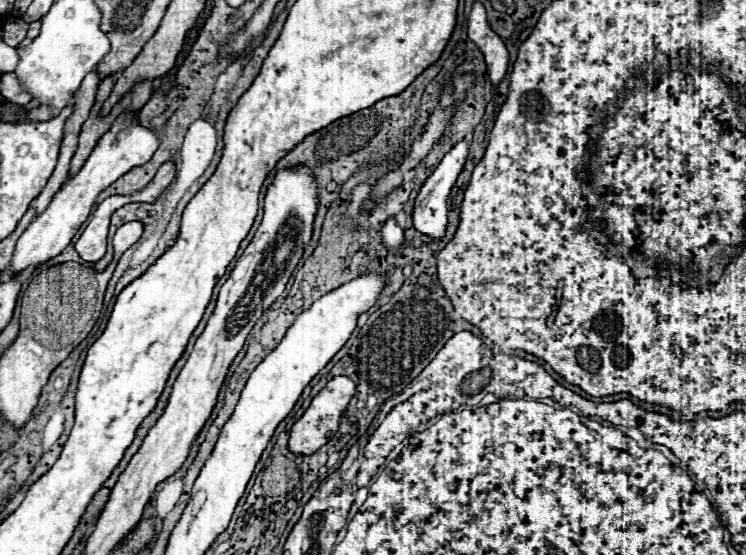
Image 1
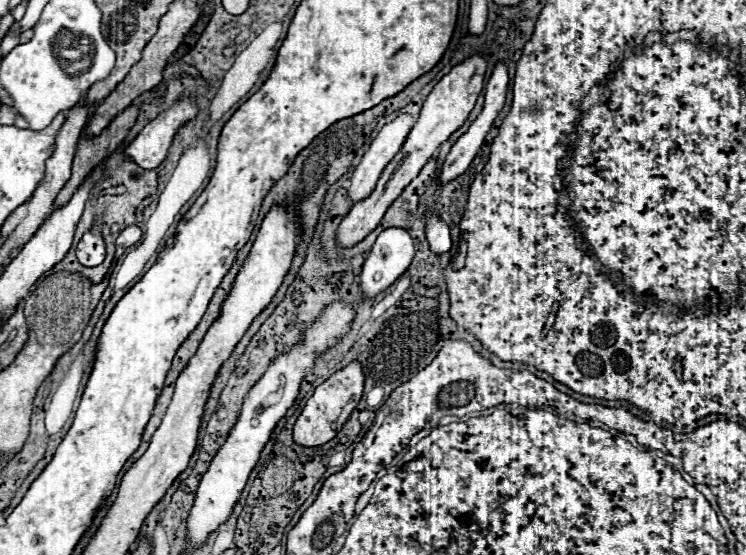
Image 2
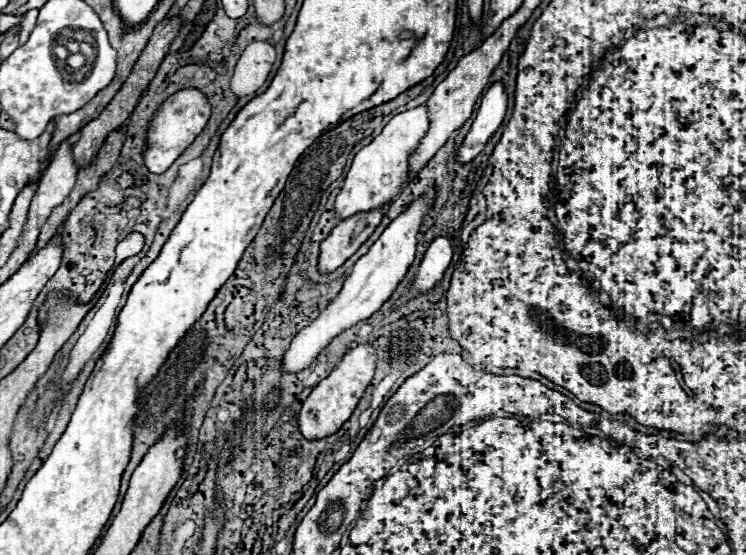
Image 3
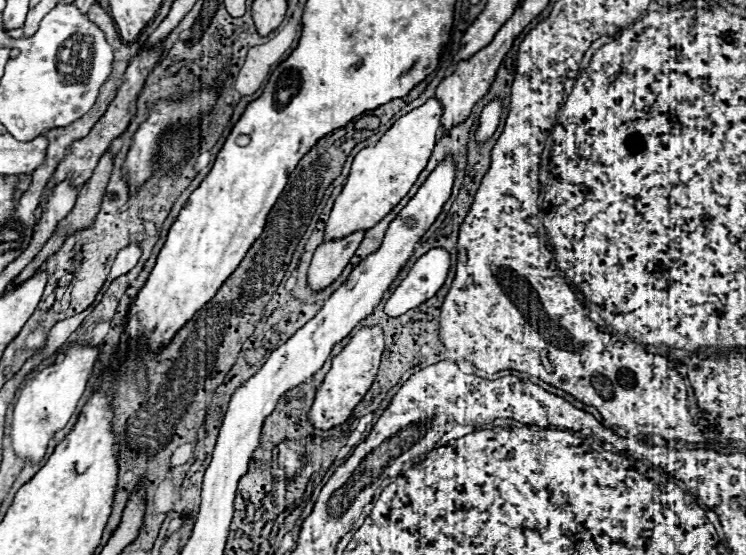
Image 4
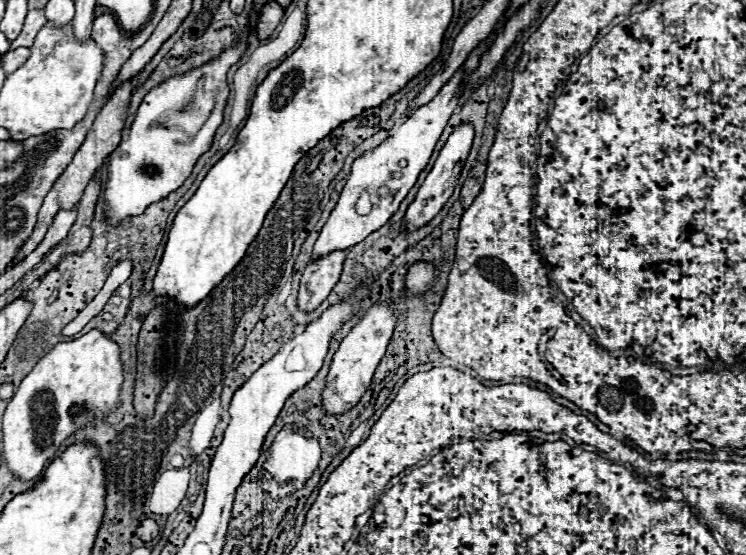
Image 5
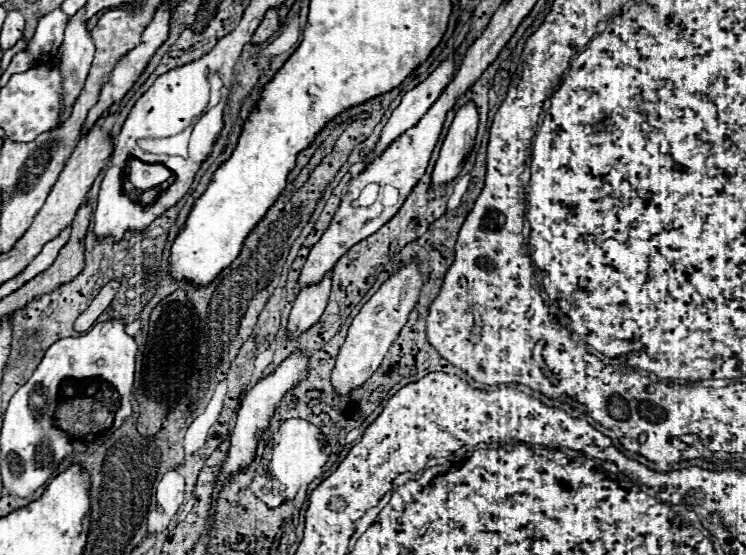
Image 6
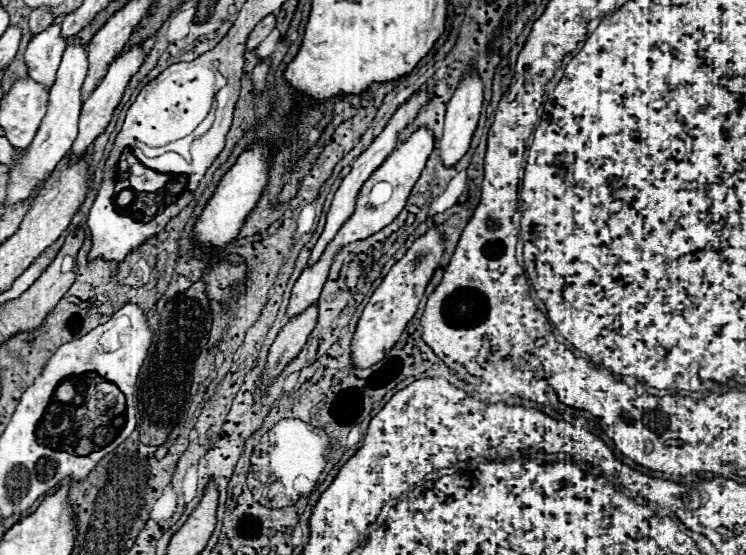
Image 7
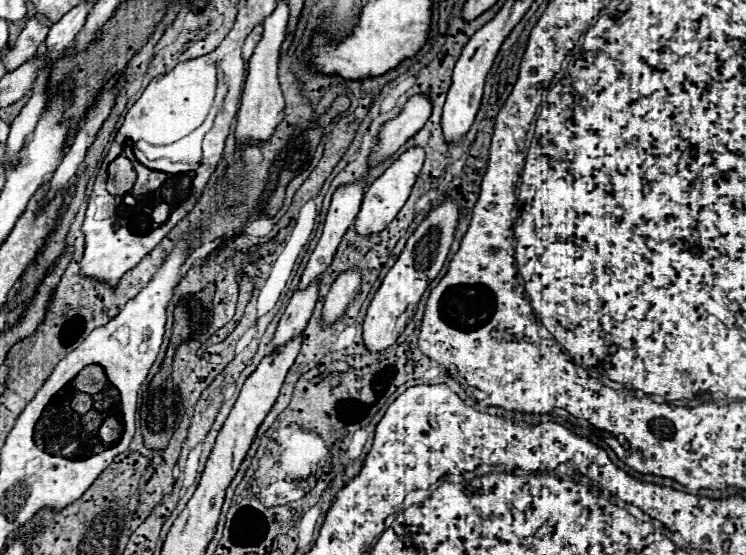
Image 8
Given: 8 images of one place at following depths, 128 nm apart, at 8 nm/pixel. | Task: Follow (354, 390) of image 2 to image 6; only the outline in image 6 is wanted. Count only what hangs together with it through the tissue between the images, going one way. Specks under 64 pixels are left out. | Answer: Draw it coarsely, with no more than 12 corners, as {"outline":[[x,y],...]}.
{"outline":[[418,262],[392,274],[352,320],[334,370],[360,388],[416,306]]}

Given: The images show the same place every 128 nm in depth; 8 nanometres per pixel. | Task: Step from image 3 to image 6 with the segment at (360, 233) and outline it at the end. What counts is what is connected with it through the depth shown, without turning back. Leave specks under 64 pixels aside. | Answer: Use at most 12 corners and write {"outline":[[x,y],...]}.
{"outline":[[332,270],[304,286],[288,320],[298,336],[322,316],[332,288]]}

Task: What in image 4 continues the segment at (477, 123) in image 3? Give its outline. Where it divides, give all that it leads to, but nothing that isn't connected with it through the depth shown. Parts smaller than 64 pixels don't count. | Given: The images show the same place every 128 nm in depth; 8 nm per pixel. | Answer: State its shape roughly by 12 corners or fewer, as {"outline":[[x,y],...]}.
{"outline":[[490,100],[476,128],[476,144],[486,142],[500,124],[502,102]]}

